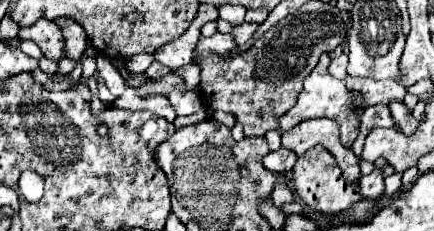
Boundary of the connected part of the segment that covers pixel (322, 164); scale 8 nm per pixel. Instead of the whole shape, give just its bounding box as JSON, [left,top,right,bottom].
[291,147,359,215]

